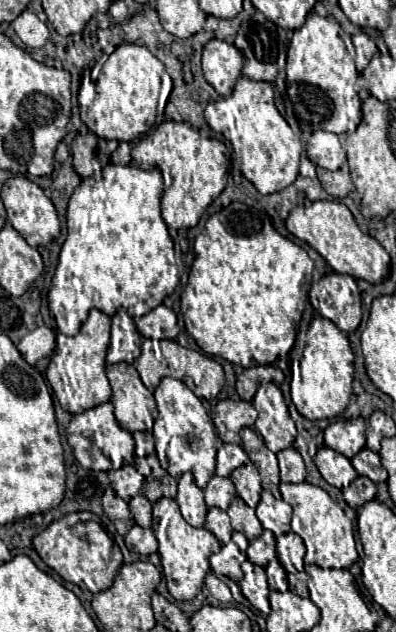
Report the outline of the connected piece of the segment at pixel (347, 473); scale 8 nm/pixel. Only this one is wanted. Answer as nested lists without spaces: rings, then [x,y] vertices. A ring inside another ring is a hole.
[[[321,447],[317,451],[315,465],[317,465],[321,477],[337,489],[347,487],[357,477],[357,471],[353,469],[351,461],[345,455],[341,455],[329,447]]]

